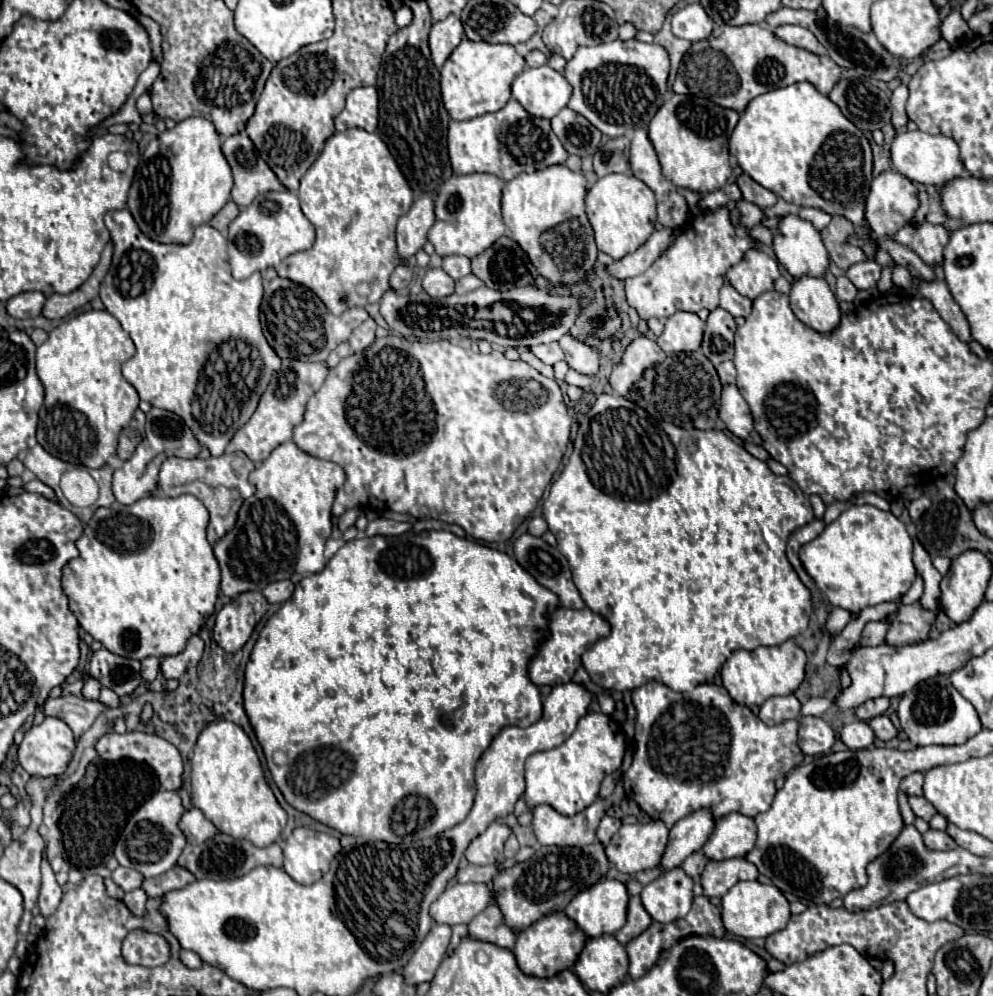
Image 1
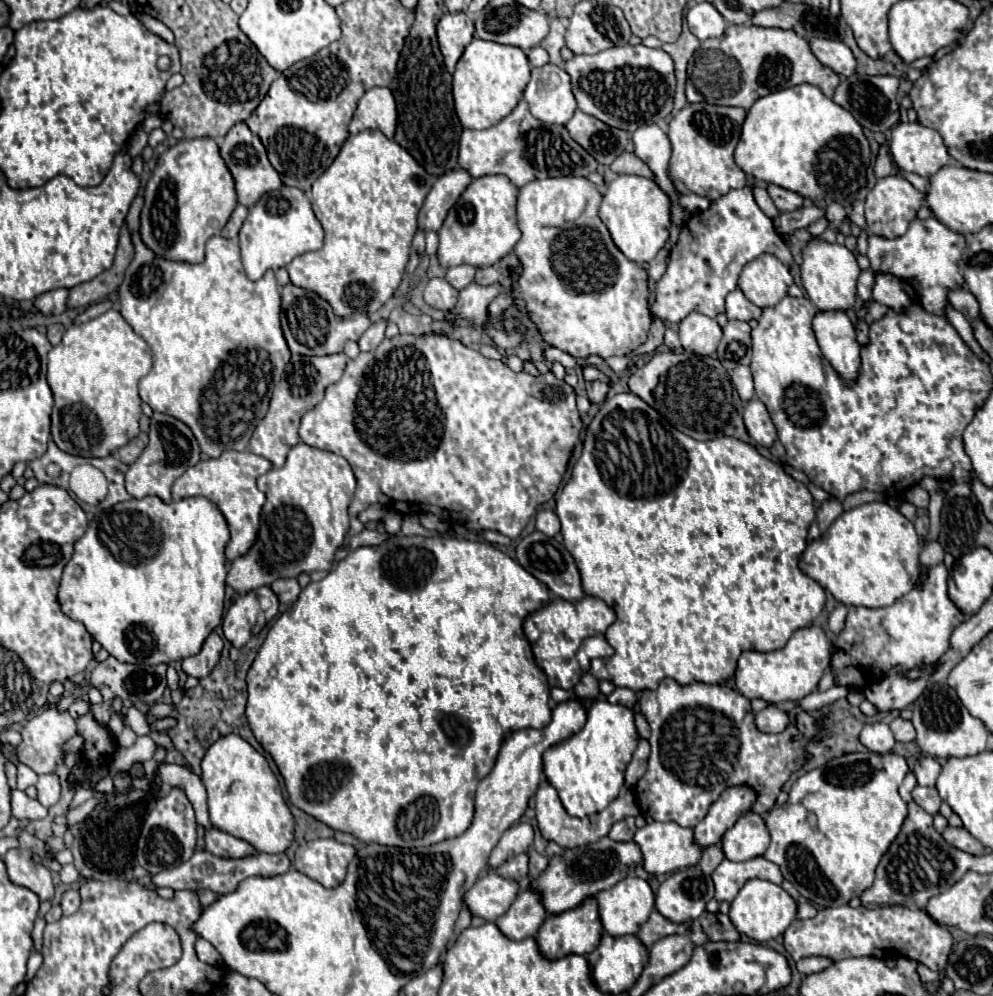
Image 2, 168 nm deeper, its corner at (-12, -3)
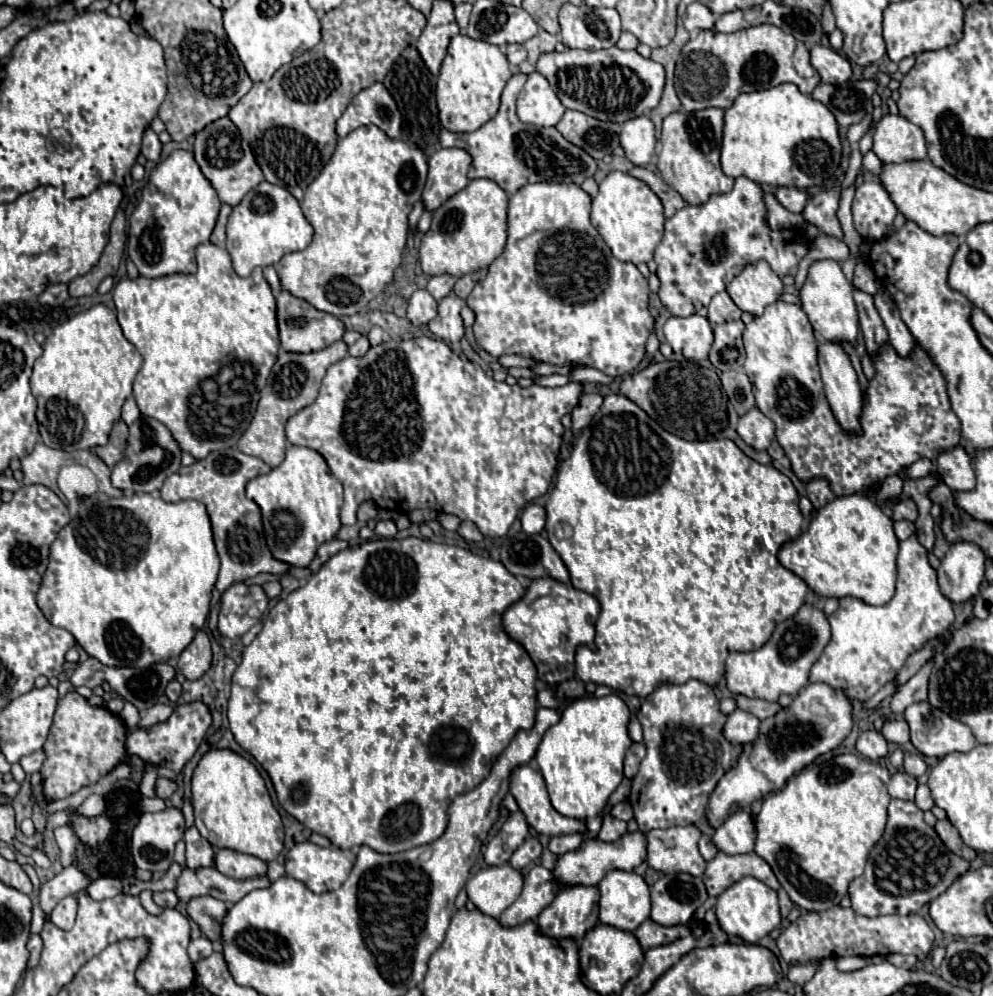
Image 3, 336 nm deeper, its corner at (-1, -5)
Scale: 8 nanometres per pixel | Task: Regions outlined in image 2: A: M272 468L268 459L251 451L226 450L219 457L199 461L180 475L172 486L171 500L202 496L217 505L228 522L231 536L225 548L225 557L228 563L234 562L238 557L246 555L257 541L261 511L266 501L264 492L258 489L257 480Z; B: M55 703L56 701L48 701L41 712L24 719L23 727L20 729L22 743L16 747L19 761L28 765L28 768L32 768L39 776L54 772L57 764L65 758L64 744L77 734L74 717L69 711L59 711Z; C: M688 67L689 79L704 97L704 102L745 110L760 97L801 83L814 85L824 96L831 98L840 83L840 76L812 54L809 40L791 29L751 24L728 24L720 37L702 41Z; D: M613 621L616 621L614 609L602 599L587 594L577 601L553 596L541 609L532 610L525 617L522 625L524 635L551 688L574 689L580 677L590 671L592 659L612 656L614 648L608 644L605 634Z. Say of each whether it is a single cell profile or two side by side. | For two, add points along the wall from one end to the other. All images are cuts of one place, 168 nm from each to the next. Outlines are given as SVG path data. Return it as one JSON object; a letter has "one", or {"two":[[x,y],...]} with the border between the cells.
{"A":"one","B":"one","C":"one","D":"one"}

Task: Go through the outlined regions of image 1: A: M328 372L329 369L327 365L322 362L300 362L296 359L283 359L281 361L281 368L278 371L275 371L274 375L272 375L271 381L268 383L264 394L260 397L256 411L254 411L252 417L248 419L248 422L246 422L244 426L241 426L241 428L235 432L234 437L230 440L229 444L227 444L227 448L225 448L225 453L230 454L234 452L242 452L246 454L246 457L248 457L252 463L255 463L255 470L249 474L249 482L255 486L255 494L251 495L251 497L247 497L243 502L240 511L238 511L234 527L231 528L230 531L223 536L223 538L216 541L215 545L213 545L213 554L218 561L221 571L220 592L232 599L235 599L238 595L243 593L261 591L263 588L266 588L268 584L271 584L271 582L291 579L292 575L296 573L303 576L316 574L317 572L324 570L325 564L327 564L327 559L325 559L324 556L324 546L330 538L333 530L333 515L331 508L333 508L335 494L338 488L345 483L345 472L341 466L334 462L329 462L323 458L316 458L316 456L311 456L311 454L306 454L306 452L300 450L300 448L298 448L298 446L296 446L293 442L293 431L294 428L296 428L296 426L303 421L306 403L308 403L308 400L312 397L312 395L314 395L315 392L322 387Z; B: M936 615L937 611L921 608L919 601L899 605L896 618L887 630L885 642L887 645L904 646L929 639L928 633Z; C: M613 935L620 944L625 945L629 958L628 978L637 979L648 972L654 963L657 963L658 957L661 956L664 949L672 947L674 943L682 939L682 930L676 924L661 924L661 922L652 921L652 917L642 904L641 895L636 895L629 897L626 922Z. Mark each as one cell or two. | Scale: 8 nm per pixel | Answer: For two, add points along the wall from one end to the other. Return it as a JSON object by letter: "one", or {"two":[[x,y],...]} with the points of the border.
{"A":{"two":[[292,441],[280,443],[263,460],[255,463]]},"B":"one","C":{"two":[[653,921],[638,934],[624,944]]}}

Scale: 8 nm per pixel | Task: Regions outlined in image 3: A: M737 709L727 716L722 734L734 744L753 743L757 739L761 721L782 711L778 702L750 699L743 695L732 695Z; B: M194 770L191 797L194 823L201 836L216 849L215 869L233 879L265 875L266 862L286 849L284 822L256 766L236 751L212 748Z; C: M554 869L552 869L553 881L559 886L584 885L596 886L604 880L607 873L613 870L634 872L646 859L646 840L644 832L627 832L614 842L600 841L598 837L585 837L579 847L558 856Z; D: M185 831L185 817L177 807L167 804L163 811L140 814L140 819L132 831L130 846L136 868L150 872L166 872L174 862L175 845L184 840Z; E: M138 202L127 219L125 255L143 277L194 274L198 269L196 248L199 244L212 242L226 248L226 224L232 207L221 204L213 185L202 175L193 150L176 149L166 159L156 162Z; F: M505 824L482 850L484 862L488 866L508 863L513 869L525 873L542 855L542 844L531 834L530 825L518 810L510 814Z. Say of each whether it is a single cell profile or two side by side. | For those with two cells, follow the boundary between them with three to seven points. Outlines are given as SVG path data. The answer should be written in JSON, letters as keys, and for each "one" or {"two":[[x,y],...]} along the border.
{"A":{"two":[[737,708],[746,710],[762,719]]},"B":{"two":[[216,849],[218,847],[232,848],[246,854],[253,854],[266,861]]},"C":"one","D":"one","E":{"two":[[221,204],[209,238],[210,241]]},"F":{"two":[[531,834],[510,855],[508,862]]}}

